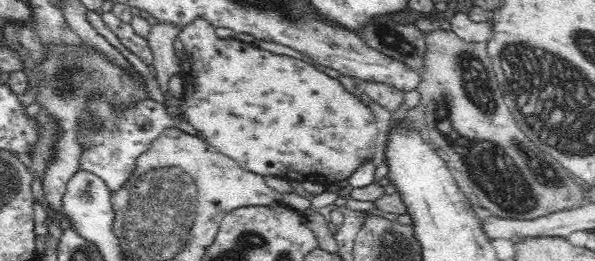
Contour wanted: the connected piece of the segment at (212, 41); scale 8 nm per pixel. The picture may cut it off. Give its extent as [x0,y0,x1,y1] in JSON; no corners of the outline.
[177,17,386,184]

